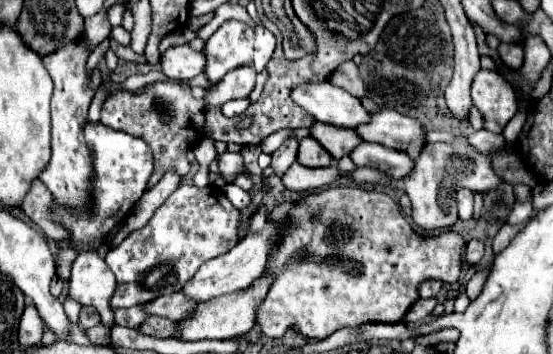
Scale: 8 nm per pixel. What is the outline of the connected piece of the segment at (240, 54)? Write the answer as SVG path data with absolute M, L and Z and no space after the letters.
M224 22L206 42L206 70L212 82L220 82L226 72L252 62L254 30L242 22Z

